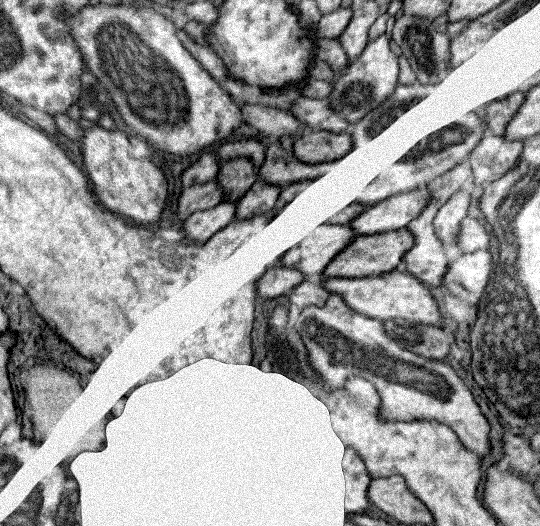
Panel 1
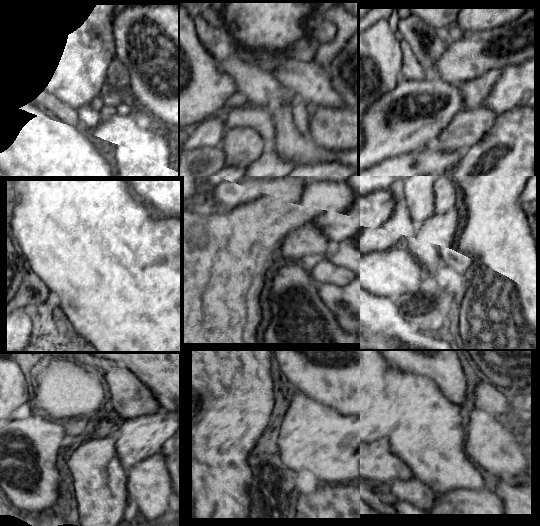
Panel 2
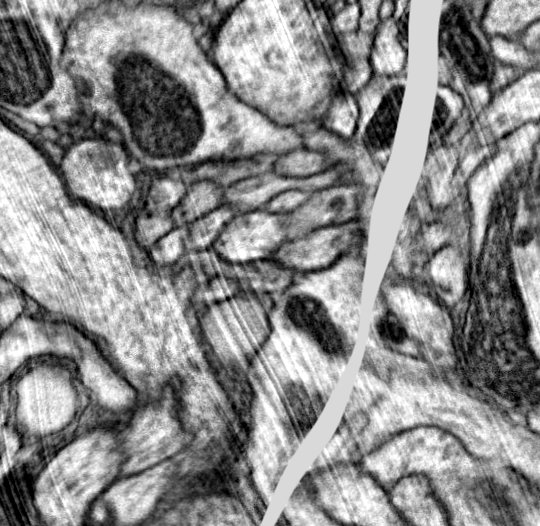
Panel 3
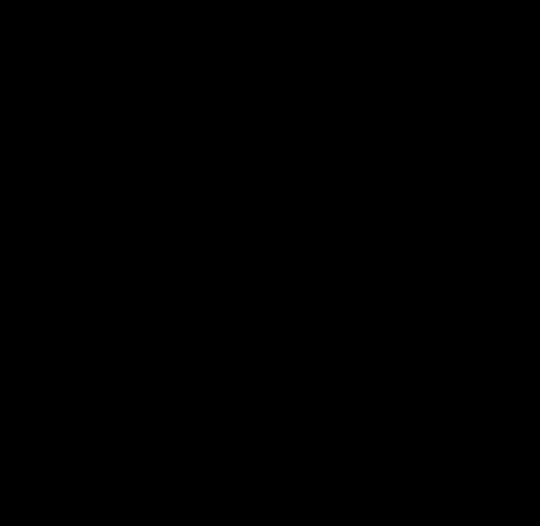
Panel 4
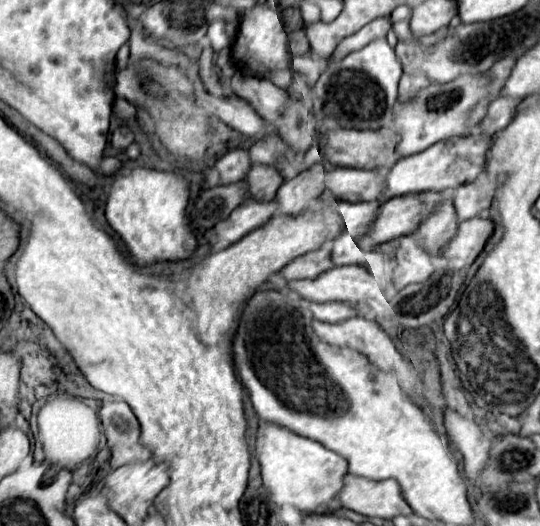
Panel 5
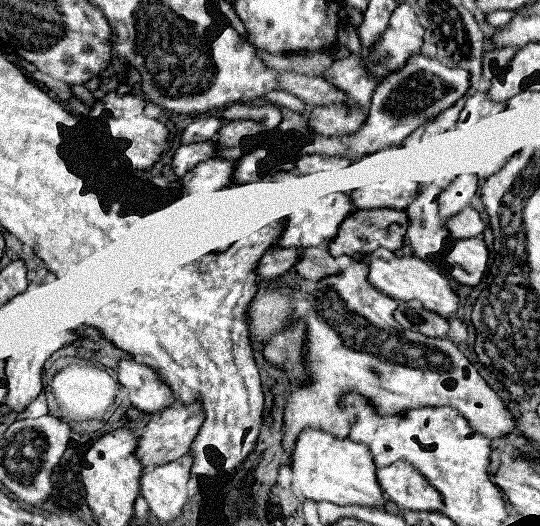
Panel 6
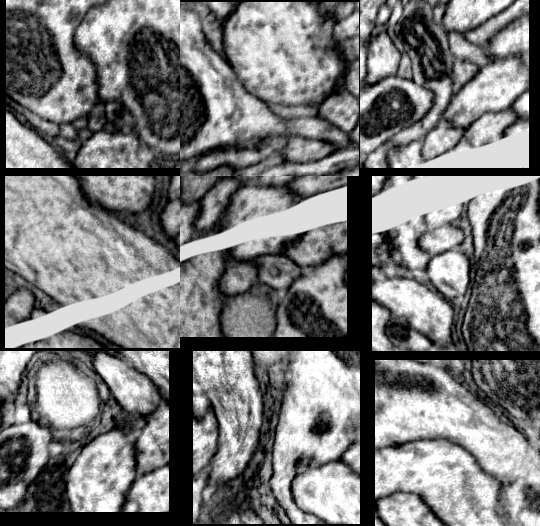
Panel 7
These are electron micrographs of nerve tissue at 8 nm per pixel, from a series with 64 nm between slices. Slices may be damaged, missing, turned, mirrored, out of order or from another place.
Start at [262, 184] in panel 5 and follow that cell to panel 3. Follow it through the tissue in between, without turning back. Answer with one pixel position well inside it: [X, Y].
[200, 199]

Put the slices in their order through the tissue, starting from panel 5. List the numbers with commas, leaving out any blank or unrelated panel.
5, 2, 1, 6, 7, 3

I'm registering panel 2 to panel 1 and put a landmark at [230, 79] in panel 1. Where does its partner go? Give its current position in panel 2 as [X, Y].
[240, 52]

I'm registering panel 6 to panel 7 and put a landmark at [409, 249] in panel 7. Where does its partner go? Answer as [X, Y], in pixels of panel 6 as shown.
[419, 233]

